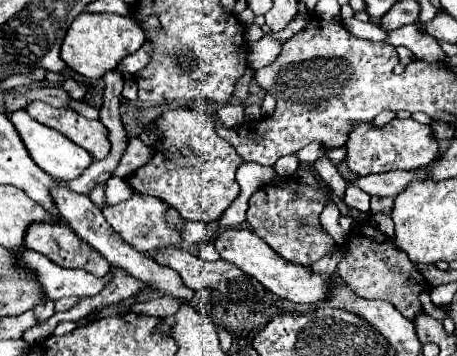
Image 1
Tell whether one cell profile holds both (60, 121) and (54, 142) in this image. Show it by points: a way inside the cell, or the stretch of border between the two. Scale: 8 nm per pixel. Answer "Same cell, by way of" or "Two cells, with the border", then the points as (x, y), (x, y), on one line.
Two cells, with the border (25, 108), (25, 111), (35, 121), (39, 121), (39, 123), (62, 133), (67, 139), (86, 149), (90, 156), (93, 156), (94, 160)

